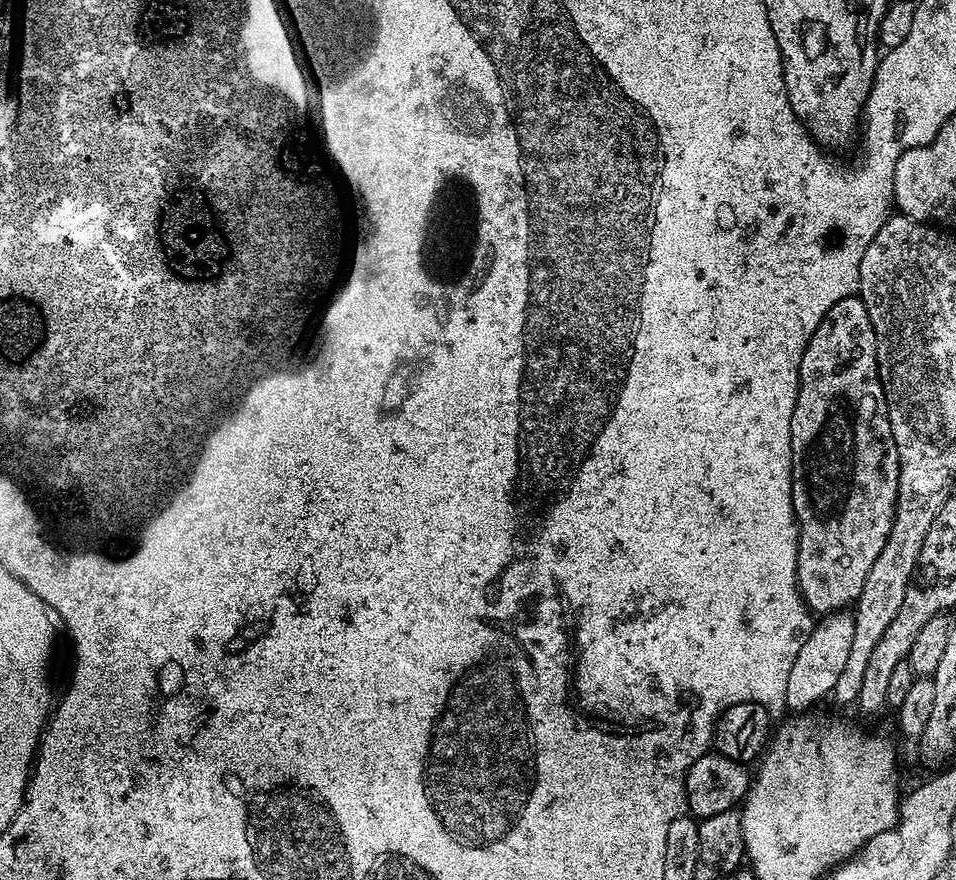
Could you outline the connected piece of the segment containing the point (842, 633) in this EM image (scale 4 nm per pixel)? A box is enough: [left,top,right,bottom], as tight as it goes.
[786,611,854,713]

